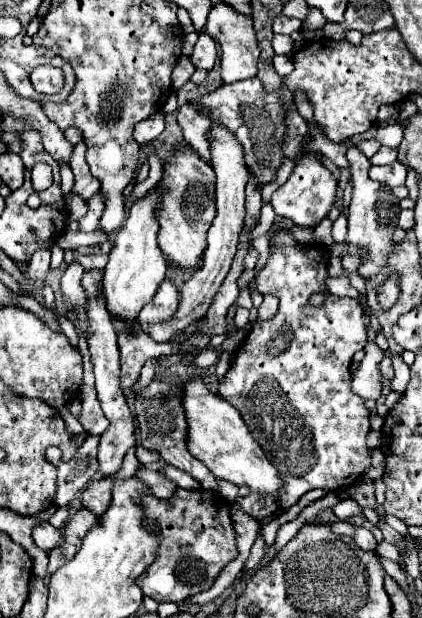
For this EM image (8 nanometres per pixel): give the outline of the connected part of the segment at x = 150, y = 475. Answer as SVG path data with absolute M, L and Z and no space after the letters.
M144 468L144 470L136 472L136 478L140 478L144 484L148 484L156 498L168 500L176 492L176 484L170 482L162 472L154 472L154 470Z

